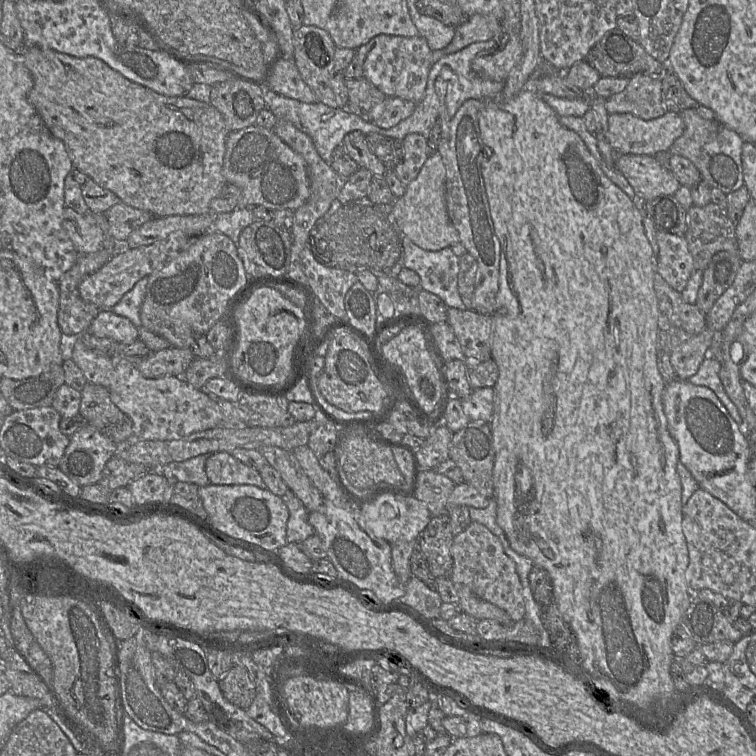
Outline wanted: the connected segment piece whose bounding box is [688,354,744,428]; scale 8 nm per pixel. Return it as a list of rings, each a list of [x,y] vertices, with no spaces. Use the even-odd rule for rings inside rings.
[[[707,354],[701,363],[696,374],[691,376],[688,381],[693,385],[707,386],[717,395],[735,422],[744,428],[743,419],[737,406],[727,395],[724,386],[719,377],[721,363],[710,354]]]

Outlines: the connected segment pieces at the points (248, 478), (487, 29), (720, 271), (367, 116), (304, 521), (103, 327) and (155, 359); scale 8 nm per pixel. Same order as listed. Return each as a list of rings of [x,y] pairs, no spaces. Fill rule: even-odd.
[[[229,452],[211,454],[205,462],[205,472],[211,484],[247,484],[267,488],[258,470],[245,465]]]
[[[475,14],[455,29],[452,41],[443,49],[432,51],[431,66],[441,57],[457,52],[466,46],[497,38],[502,30],[501,22],[493,15]]]
[[[719,251],[703,271],[703,281],[698,291],[696,305],[707,314],[716,300],[731,286],[743,260],[739,254]]]
[[[364,77],[346,79],[345,86],[348,91],[346,109],[367,122],[373,122],[372,110],[385,100],[386,95]]]
[[[288,489],[282,499],[289,510],[286,531],[287,541],[289,543],[300,543],[315,534],[315,528],[308,521],[309,511],[293,491]]]
[[[100,309],[85,333],[110,338],[118,343],[131,343],[139,339],[138,329],[133,323],[128,318],[115,314],[111,309]]]
[[[169,347],[151,352],[146,359],[135,366],[145,378],[149,379],[182,376],[194,358],[190,348]]]

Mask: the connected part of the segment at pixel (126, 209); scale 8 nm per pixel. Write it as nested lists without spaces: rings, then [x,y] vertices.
[[[123,202],[115,204],[103,213],[108,222],[108,234],[119,244],[125,243],[135,229],[149,221],[153,215]]]

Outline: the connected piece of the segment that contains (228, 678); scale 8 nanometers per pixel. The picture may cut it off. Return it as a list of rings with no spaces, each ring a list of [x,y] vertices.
[[[235,664],[220,680],[220,689],[232,704],[247,710],[256,696],[256,684],[248,670]]]

